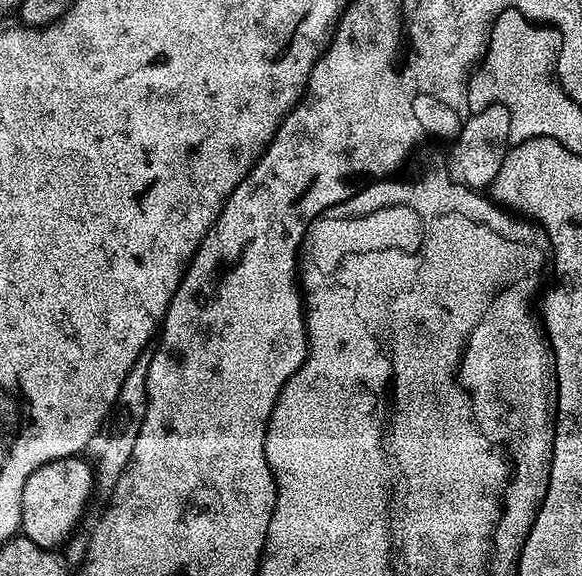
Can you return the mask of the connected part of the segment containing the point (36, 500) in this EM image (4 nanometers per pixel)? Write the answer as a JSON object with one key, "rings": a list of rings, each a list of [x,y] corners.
{"rings":[[[86,457],[58,458],[41,464],[25,480],[25,492],[21,492],[21,534],[41,544],[41,548],[55,550],[75,530],[93,490],[93,466]]]}

